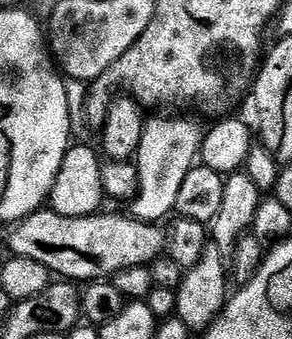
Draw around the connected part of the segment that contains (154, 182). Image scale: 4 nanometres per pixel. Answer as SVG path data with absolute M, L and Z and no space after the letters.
M154 119L145 124L136 154L138 193L129 204L129 214L144 223L157 224L177 205L181 185L200 159L204 127L194 119Z

